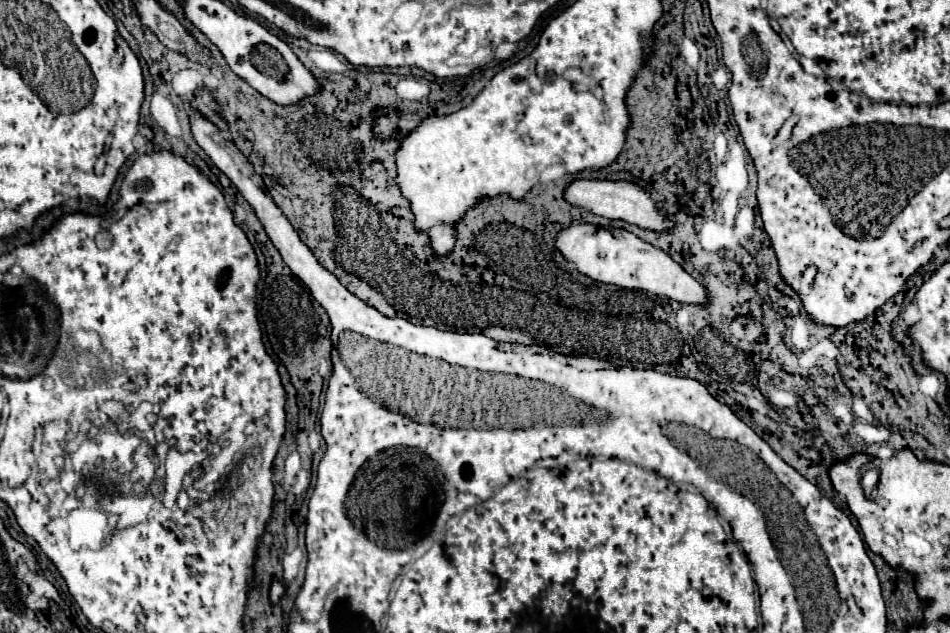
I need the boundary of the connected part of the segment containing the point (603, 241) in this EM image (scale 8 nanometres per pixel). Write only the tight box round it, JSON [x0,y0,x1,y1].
[555,224,707,304]

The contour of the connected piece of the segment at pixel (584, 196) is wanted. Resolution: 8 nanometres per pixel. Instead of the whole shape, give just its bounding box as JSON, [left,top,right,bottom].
[567,180,673,232]

